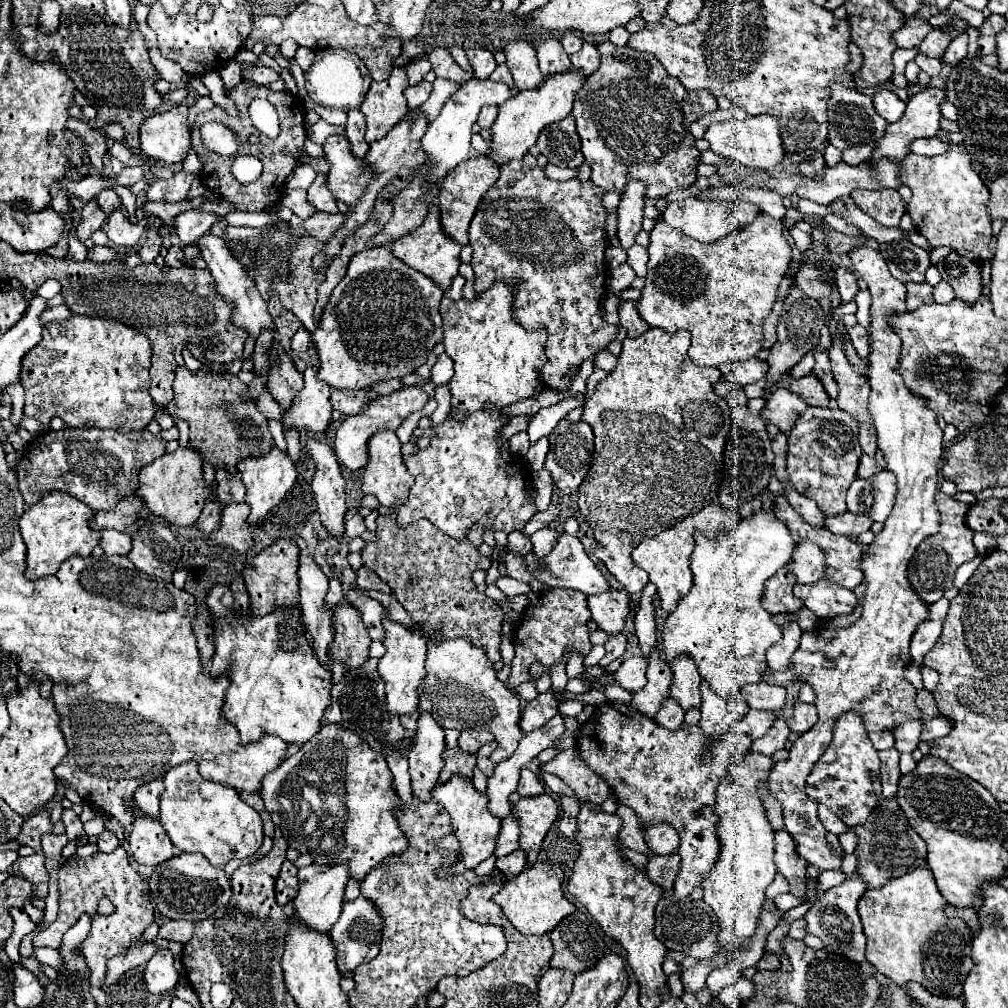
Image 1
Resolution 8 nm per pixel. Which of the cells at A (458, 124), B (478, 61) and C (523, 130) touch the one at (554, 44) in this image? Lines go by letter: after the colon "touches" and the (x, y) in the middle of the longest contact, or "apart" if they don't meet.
A: apart
B: apart
C: touches (558, 72)

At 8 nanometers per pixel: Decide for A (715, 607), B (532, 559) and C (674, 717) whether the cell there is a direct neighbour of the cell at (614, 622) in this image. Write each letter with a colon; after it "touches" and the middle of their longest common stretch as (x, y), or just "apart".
A: apart
B: touches (598, 593)
C: apart

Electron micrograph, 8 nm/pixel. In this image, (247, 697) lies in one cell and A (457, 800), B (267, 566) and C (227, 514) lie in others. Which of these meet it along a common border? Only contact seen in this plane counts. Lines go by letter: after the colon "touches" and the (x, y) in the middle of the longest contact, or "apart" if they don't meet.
A: apart
B: touches (272, 610)
C: apart

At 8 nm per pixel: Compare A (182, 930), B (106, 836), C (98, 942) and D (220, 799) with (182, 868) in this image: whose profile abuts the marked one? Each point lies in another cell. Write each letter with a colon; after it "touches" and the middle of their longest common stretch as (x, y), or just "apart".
A: touches (179, 918)
B: apart
C: touches (152, 900)
D: touches (202, 855)

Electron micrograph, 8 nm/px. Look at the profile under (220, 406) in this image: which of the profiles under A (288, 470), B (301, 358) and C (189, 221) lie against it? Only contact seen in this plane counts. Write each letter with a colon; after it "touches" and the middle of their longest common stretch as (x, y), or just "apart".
A: touches (252, 456)
B: apart
C: apart

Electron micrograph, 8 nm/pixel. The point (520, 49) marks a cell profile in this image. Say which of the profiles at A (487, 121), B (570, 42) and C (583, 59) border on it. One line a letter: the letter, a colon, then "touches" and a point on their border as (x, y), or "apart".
A: apart
B: apart
C: apart

